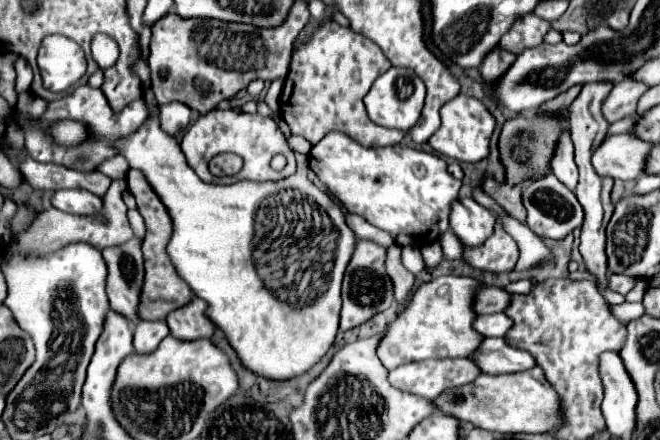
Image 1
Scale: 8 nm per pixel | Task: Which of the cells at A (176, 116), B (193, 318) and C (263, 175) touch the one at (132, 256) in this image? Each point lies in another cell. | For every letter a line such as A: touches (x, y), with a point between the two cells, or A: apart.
A: apart
B: apart
C: apart

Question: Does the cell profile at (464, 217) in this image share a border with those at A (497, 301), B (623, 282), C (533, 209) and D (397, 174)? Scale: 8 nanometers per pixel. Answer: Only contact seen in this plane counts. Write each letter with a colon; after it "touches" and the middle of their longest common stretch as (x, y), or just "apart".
A: apart
B: apart
C: apart
D: touches (449, 212)

